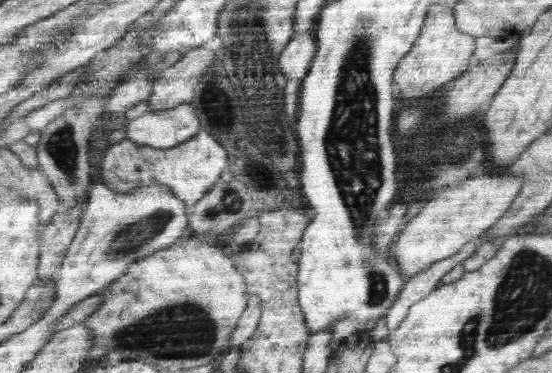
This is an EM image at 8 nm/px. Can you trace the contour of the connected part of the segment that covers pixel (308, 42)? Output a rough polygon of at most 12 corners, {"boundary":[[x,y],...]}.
{"boundary":[[312,31],[281,51],[281,71],[304,79],[318,46]]}

